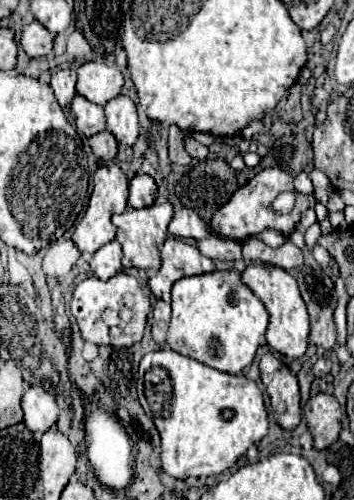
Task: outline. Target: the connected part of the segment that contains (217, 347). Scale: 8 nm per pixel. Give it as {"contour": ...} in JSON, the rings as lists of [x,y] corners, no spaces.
{"contour":[[[235,269],[179,279],[171,291],[171,307],[167,345],[173,351],[231,375],[251,365],[257,347],[263,343],[267,309]]]}

